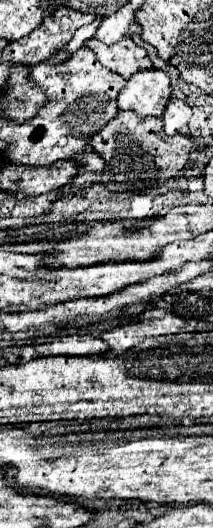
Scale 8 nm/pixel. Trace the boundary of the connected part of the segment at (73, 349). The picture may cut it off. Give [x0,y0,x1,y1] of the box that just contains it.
[21,334,109,360]

